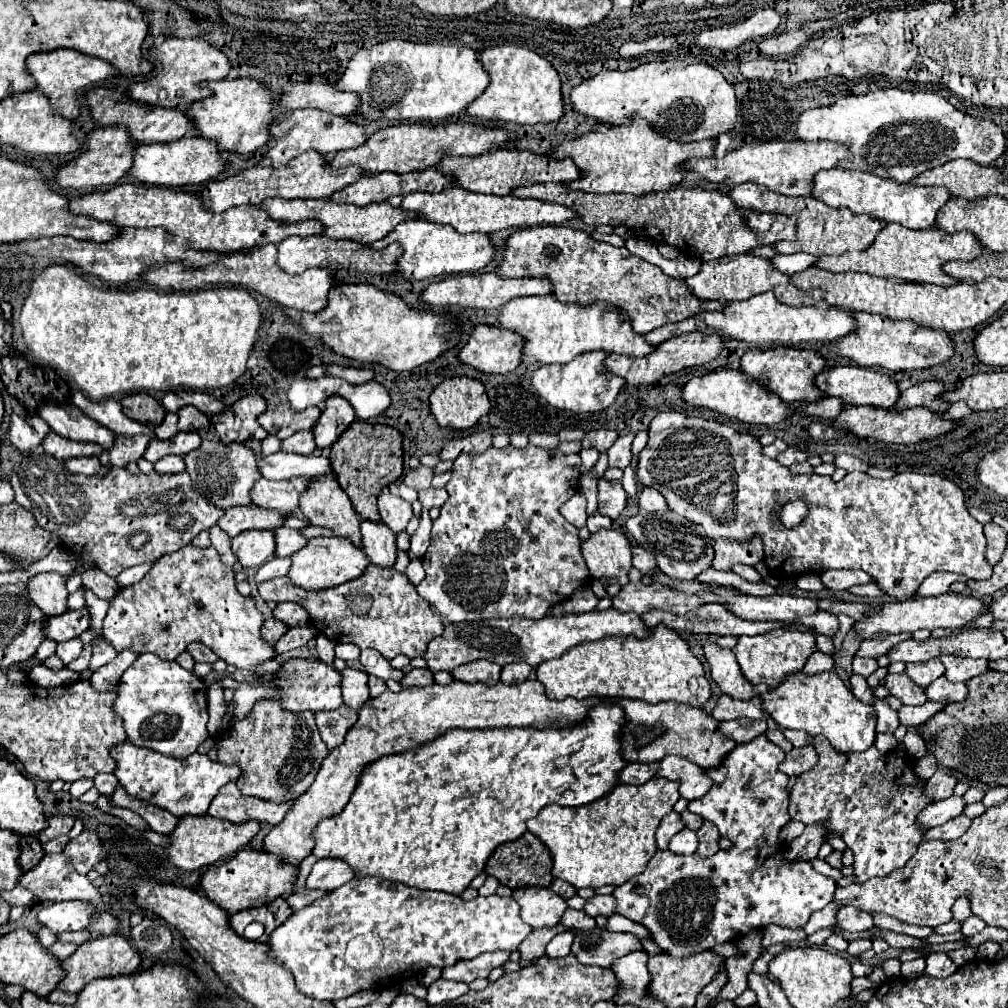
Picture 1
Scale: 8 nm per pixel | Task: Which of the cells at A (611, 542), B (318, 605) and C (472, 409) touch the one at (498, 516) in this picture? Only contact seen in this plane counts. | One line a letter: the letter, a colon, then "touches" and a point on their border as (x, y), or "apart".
A: touches (585, 562)
B: touches (430, 604)
C: apart

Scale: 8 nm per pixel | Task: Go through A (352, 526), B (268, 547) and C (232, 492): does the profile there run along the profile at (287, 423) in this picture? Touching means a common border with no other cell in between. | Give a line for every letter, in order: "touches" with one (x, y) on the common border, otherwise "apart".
A: apart
B: apart
C: apart

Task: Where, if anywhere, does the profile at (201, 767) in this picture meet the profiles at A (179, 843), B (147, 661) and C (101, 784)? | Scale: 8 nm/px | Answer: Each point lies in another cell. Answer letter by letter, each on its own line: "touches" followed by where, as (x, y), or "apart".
A: touches (192, 815)
B: touches (158, 751)
C: touches (116, 778)

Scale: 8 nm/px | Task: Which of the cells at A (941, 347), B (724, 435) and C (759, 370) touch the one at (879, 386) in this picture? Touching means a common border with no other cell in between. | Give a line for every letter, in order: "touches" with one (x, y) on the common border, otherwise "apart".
A: touches (872, 368)
B: apart
C: touches (814, 382)

